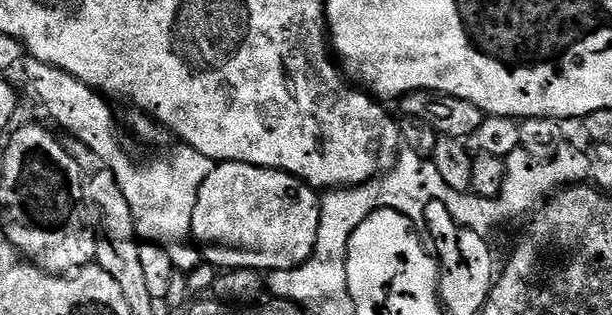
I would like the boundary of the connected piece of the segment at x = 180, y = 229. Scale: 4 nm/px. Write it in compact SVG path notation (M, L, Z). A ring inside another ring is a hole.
M31 57L24 61L22 72L30 90L39 98L48 114L69 132L67 134L72 139L81 141L93 150L101 158L104 167L111 169L121 187L121 194L129 203L136 237L144 243L161 246L176 271L190 274L187 282L192 293L203 292L206 288L208 291L215 283L217 272L211 266L202 266L195 273L192 272L203 260L202 253L193 241L192 220L197 194L212 173L215 162L193 147L177 144L171 152L140 164L125 150L115 128L110 103L95 89Z

